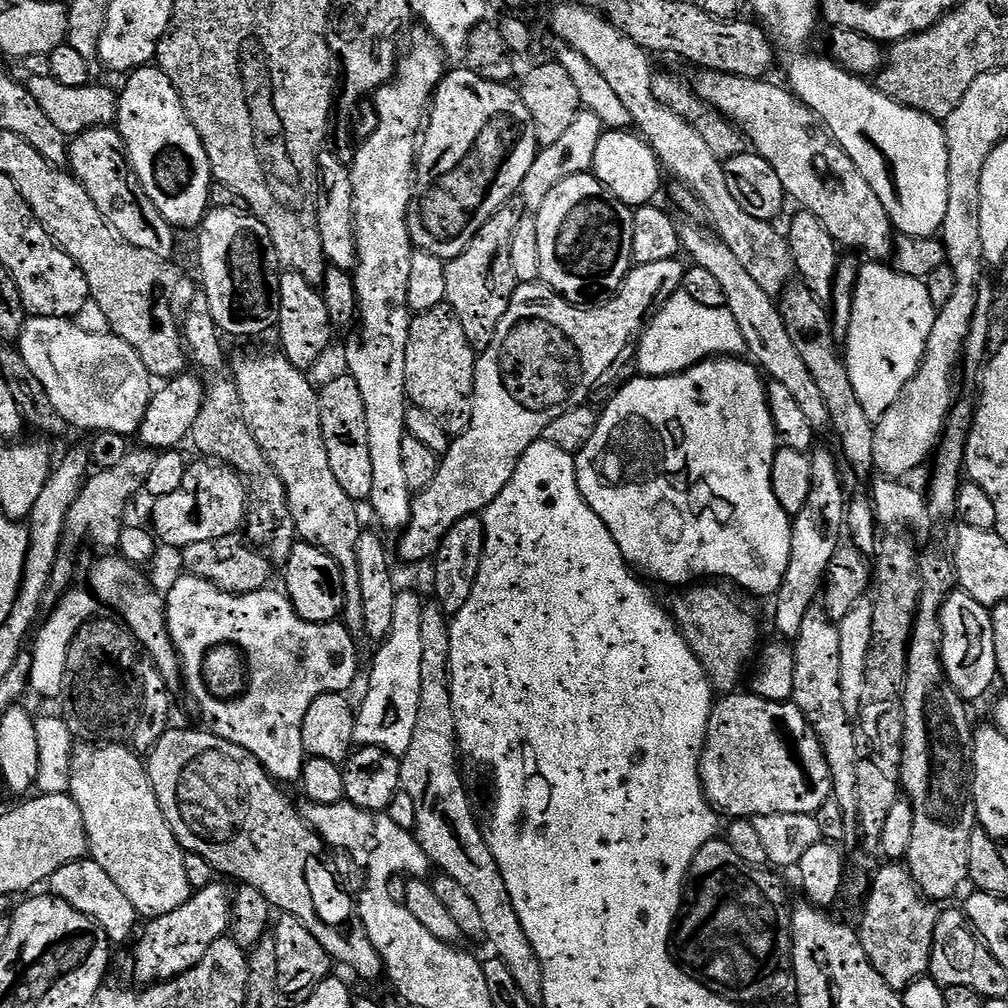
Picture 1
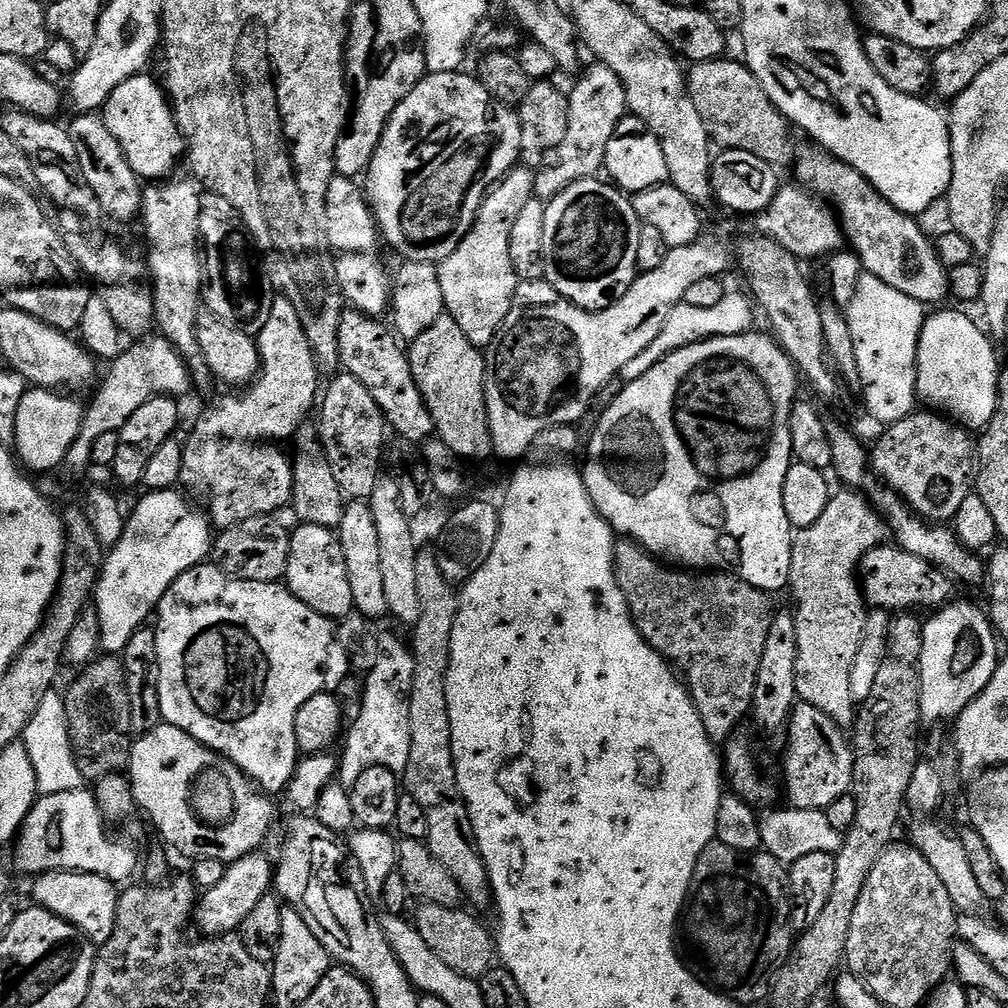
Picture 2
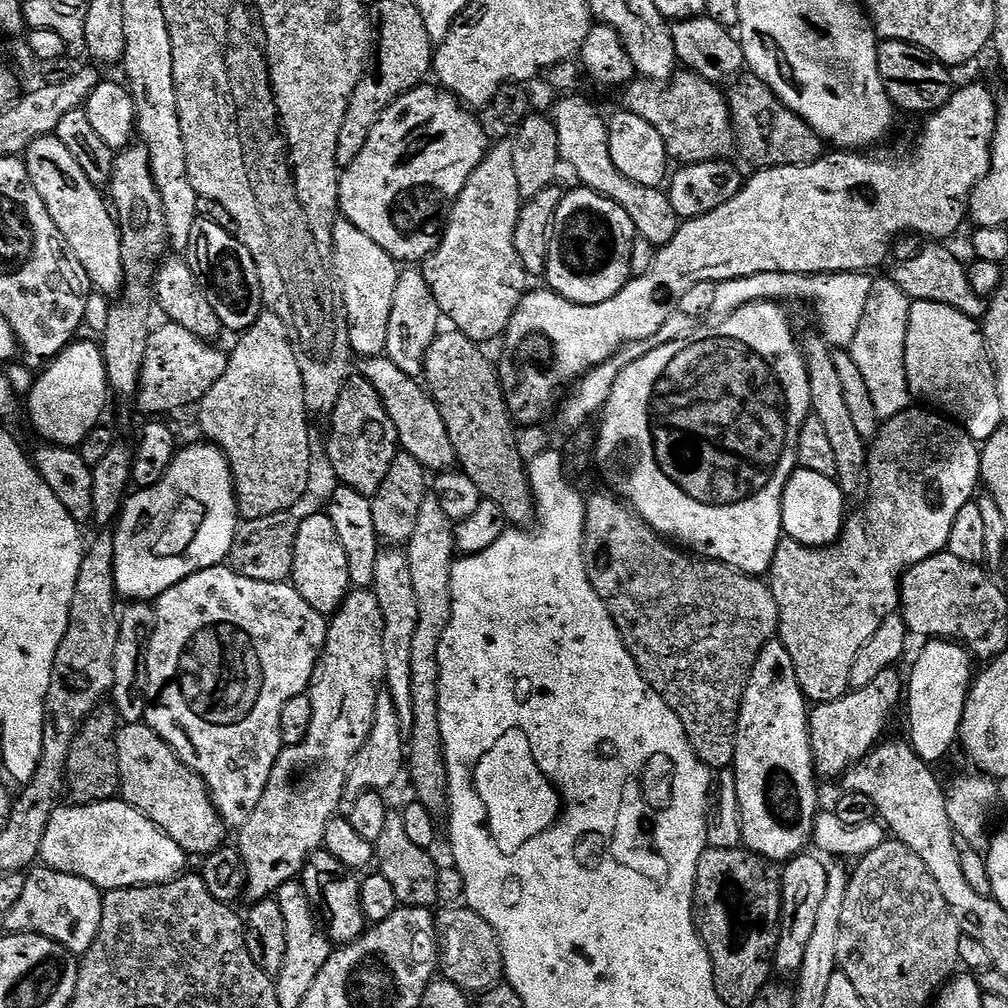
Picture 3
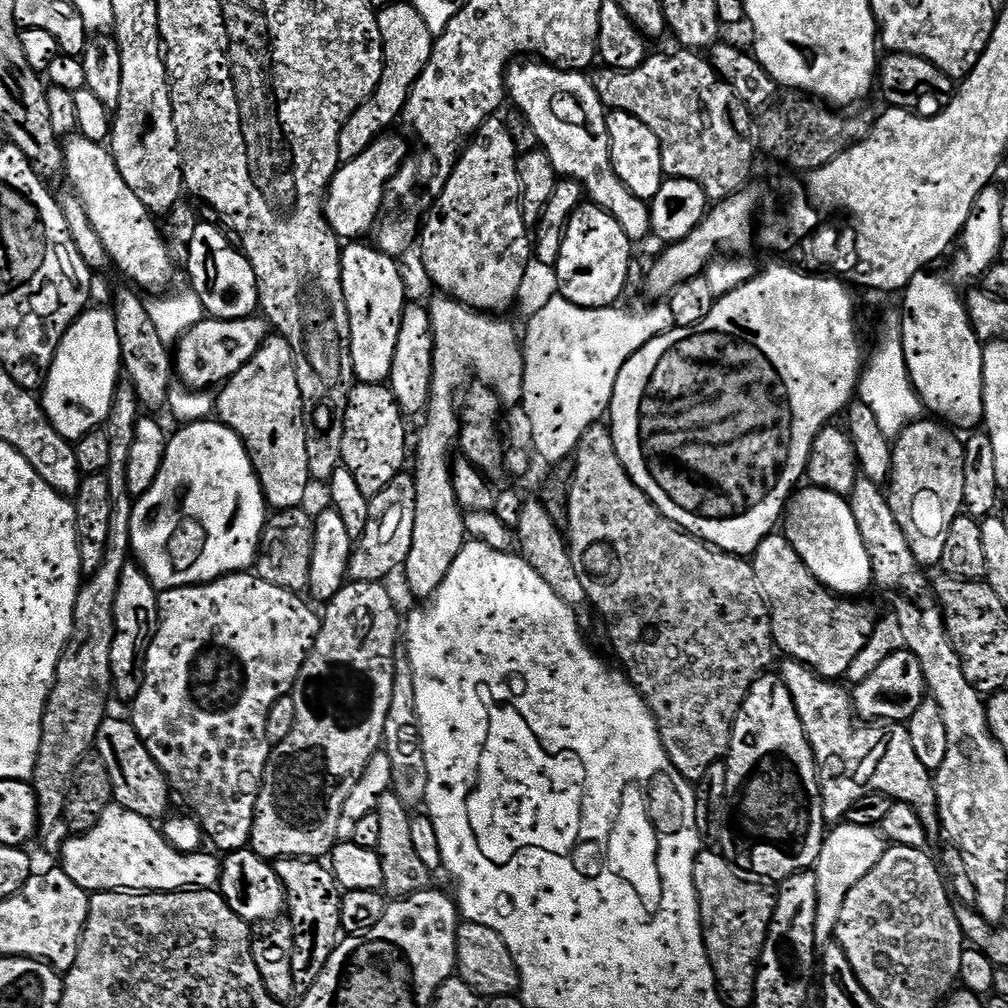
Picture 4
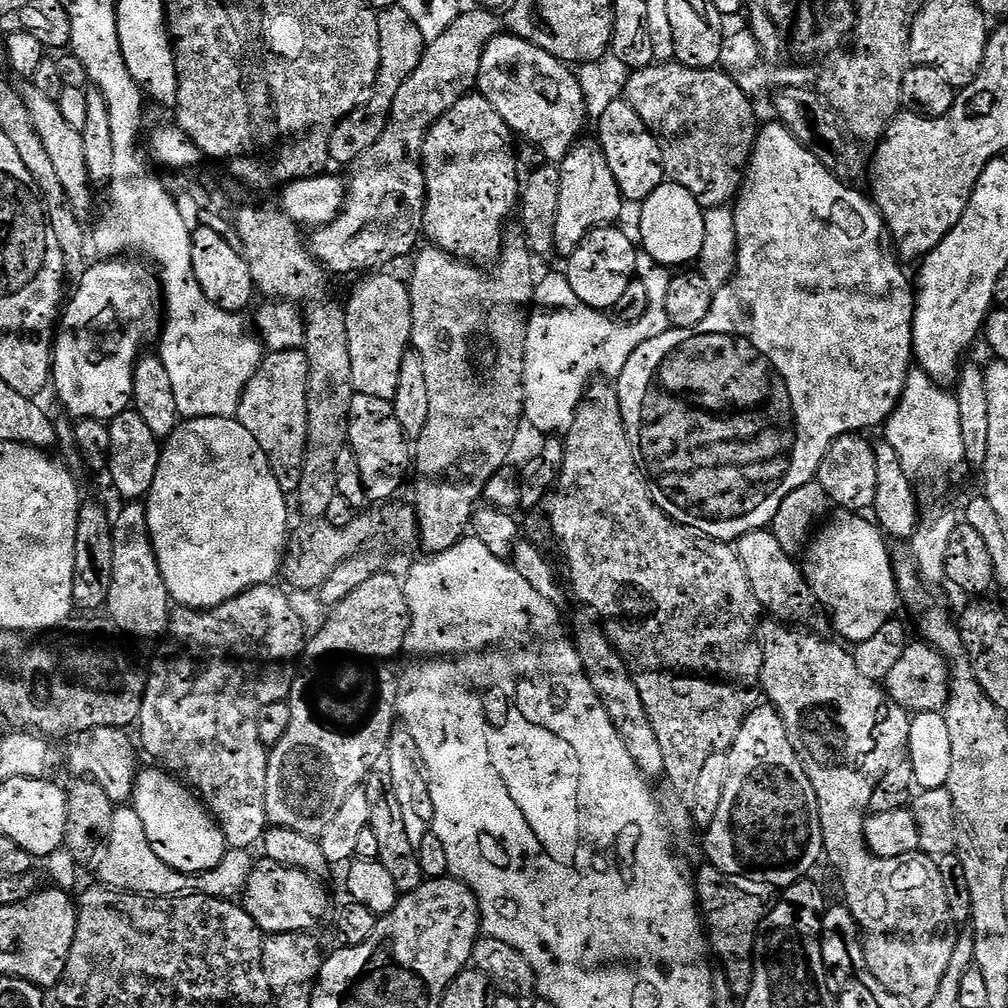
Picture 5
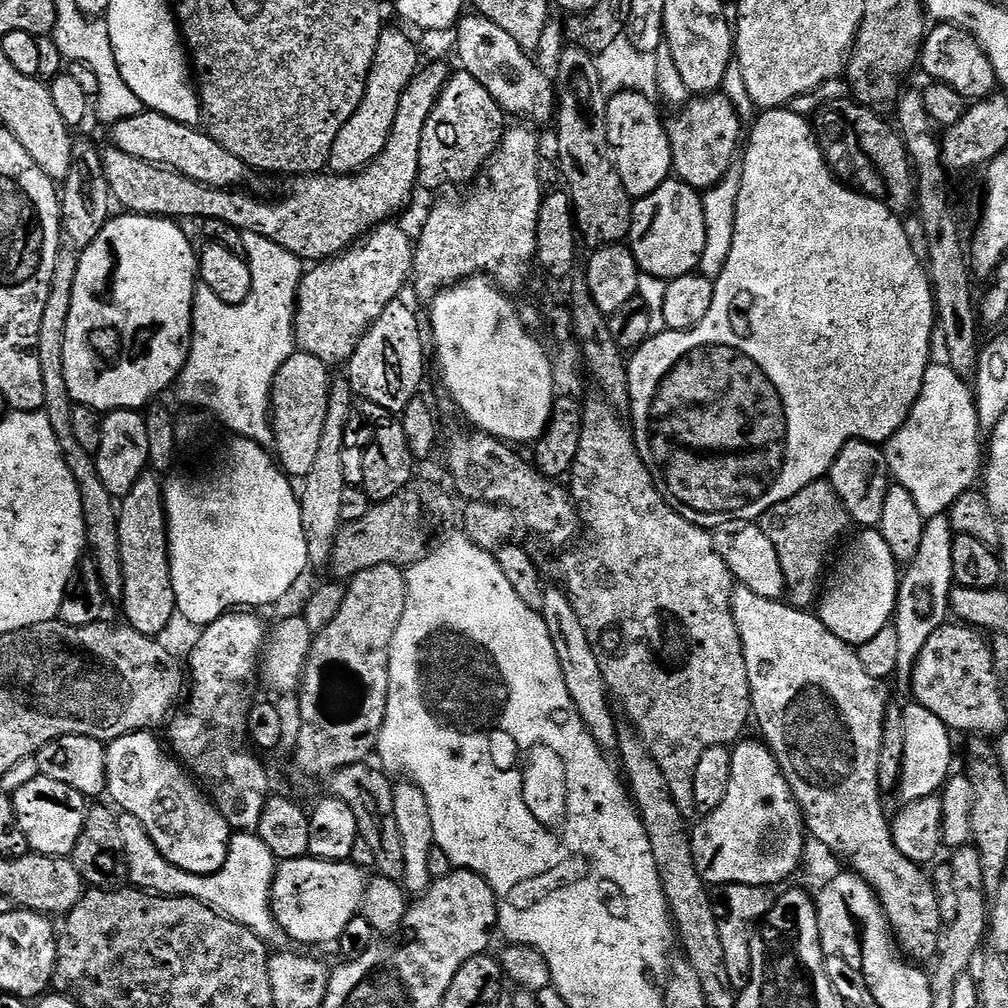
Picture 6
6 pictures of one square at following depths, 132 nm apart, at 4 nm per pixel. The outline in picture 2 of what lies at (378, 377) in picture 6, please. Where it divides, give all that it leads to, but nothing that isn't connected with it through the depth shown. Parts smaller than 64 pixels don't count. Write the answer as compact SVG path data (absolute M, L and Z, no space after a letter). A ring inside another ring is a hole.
M333 175L330 186L326 190L326 230L328 231L328 247L334 253L336 261L336 285L340 287L340 295L357 312L364 312L368 316L383 317L389 311L392 302L392 280L390 272L384 269L380 261L380 248L382 240L378 235L376 217L373 216L370 201L365 189L360 188L355 179L347 176Z

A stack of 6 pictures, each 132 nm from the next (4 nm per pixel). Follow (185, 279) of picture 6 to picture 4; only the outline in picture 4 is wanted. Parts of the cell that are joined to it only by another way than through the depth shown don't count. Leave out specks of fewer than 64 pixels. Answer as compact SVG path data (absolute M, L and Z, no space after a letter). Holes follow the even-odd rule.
M104 306L89 307L66 330L50 366L48 381L42 389L46 418L50 418L62 438L73 442L82 438L105 423L114 402L116 385L121 380L122 361L114 314Z

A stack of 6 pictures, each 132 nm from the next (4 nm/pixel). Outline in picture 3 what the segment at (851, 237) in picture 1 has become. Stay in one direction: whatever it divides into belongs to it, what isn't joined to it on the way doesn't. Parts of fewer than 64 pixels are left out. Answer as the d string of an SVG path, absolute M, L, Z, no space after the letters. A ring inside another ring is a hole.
M924 242L921 248L916 248L905 260L896 264L896 269L890 272L890 279L896 283L911 301L941 303L952 307L970 319L983 321L986 311L985 297L974 294L974 286L970 286L970 278L965 261L960 261L950 249L944 248L940 242Z

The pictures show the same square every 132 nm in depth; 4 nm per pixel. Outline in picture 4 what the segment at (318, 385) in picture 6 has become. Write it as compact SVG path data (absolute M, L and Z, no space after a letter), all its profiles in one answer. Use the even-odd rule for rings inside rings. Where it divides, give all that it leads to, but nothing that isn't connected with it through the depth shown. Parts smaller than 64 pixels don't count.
M279 334L269 335L258 354L254 354L238 374L231 376L219 392L214 400L215 415L220 423L242 438L269 509L301 507L308 496L312 475L308 465L302 390L298 390L296 359L290 342Z

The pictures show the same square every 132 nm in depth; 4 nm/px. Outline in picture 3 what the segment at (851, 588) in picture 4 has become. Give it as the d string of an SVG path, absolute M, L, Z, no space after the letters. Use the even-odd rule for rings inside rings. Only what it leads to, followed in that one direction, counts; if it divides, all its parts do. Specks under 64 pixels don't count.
M797 467L786 482L786 490L780 499L783 535L789 540L802 542L807 548L826 548L836 543L846 519L844 503L844 491L833 477L814 474L814 470Z

